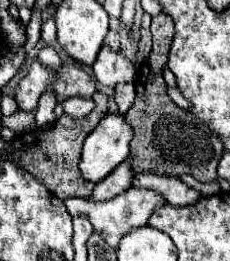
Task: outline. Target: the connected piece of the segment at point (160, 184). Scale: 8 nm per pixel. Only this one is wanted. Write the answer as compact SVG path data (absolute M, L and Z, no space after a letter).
M138 173L134 177L132 187L146 187L156 193L160 193L170 205L192 205L196 203L202 193L196 189L190 189L186 183L182 183L178 177L166 177L156 173Z

